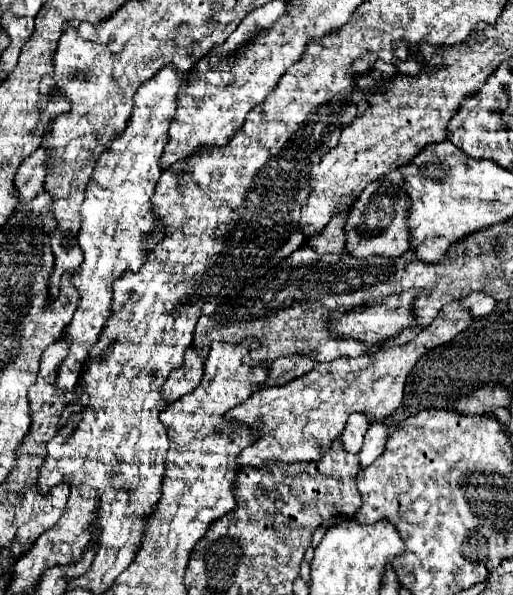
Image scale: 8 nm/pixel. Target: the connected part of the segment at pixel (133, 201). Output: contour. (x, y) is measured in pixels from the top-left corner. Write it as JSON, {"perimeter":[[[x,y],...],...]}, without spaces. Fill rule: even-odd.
{"perimeter":[[[168,65],[142,83],[134,95],[134,111],[124,133],[116,137],[110,149],[100,157],[94,169],[94,179],[88,183],[86,199],[80,209],[82,229],[78,235],[84,263],[78,273],[72,275],[72,285],[78,289],[82,299],[66,329],[66,337],[72,345],[68,357],[58,367],[56,387],[60,391],[72,391],[76,387],[82,363],[112,317],[112,283],[128,271],[138,271],[144,263],[144,255],[164,239],[164,227],[156,225],[150,197],[162,171],[160,159],[168,143],[168,129],[176,111],[176,95],[194,77],[196,65],[190,71],[178,71]]]}

